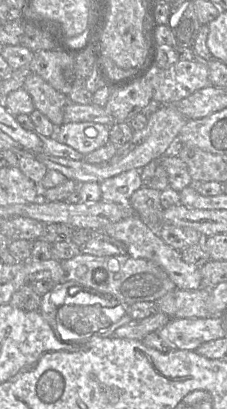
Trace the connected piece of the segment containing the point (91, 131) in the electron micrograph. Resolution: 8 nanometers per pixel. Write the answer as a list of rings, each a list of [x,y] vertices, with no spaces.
[[[92,122],[64,123],[56,127],[53,138],[87,155],[109,142],[109,126]]]

